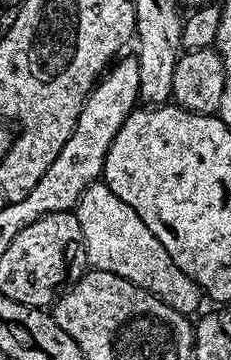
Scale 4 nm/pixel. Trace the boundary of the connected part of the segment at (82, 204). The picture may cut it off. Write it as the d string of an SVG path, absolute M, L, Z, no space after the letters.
M105 183L88 186L82 192L82 200L78 202L76 212L80 231L84 231L86 260L90 269L120 275L124 279L136 283L142 289L147 289L149 293L156 295L164 303L168 303L168 307L181 313L194 315L199 312L199 310L197 311L198 304L204 301L204 294L198 288L197 283L188 279L188 275L184 275L184 271L180 271L180 267L176 267L176 263L172 263L168 251L164 251L164 243L160 243L160 239L156 239L156 235L152 235L152 231L148 231L148 227L144 227L144 219L140 219L140 215L136 215L136 211L132 211L132 207L128 207L128 203L124 203L124 199L115 195Z

